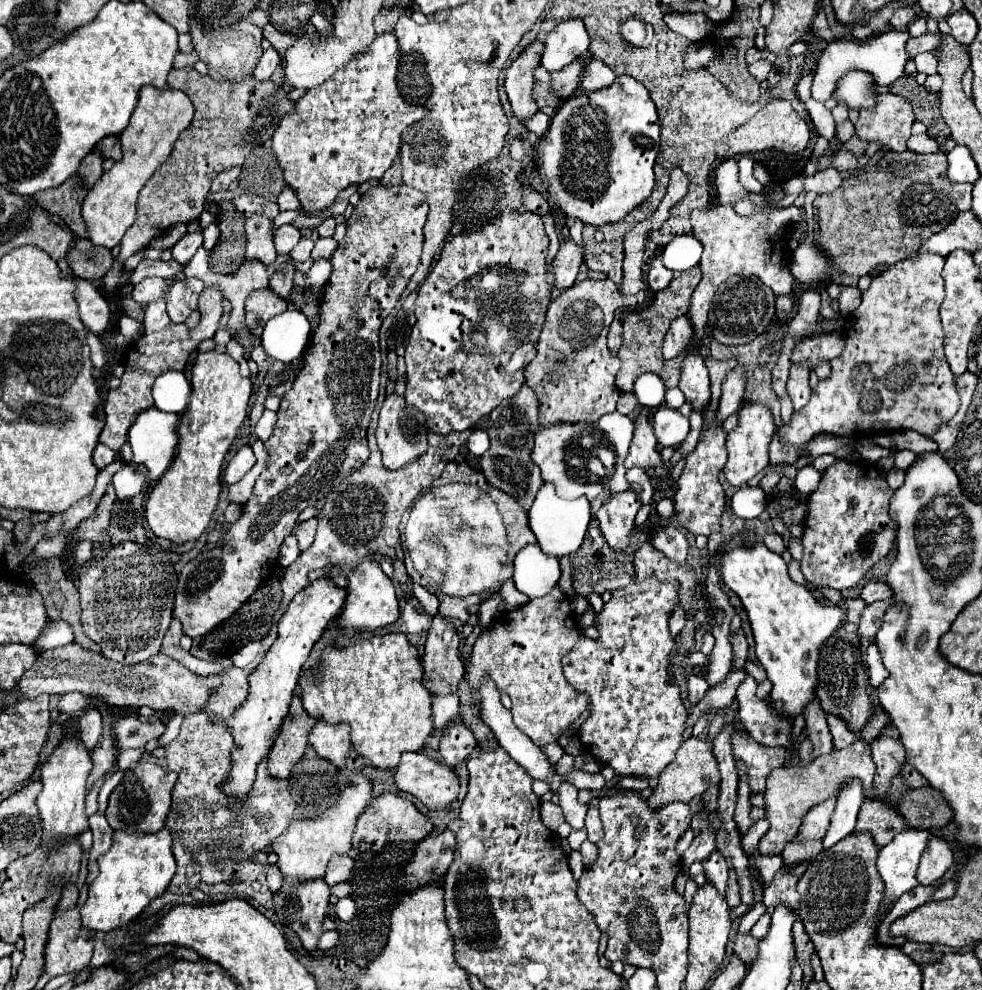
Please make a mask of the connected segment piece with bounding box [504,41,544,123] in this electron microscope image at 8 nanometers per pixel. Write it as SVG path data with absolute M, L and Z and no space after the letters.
M534 41L506 69L504 87L512 105L512 113L520 123L530 119L538 111L532 99L532 85L534 85L534 69L540 65L542 49L544 49L544 43Z

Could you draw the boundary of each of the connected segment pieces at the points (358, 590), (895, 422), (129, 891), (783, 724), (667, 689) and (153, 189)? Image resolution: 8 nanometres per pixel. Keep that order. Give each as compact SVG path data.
M370 555L366 557L358 567L354 567L348 575L348 597L346 603L340 611L340 627L346 631L356 631L356 629L366 629L366 631L376 631L380 627L386 627L398 619L398 599L394 593L394 585L390 577L380 569L378 557Z
M926 253L918 255L918 259L898 261L872 279L868 291L862 293L860 307L846 319L846 347L830 361L830 377L820 379L806 407L802 407L802 411L794 411L790 425L782 425L778 429L784 443L802 449L820 433L860 439L876 431L900 429L914 429L930 437L940 423L954 417L960 407L960 399L956 393L954 375L944 357L944 331L938 315L944 301L944 281L940 277L942 267L944 257Z
M168 829L156 833L114 831L112 847L98 857L98 877L88 887L88 899L80 907L82 923L94 931L112 931L136 919L142 909L168 887L176 859L172 853L174 835Z
M746 675L746 679L740 683L736 691L738 699L738 717L742 727L752 735L754 741L774 747L790 747L790 733L792 733L792 721L784 715L772 711L768 701L762 701L756 697L756 681L754 677Z
M648 577L612 591L604 607L598 613L594 611L592 627L598 631L598 637L592 639L582 633L570 653L562 659L568 683L576 691L588 695L590 717L580 725L578 739L600 767L612 767L618 777L658 777L658 773L676 757L676 751L684 741L682 733L686 729L688 711L684 707L680 687L670 683L668 677L670 659L676 653L676 639L668 629L668 619L672 609L678 605L678 589L680 585L676 581L658 581Z
M184 67L172 69L168 73L168 85L172 89L184 91L192 99L196 115L190 127L182 131L174 143L170 157L142 187L136 221L120 243L120 261L148 247L156 235L170 229L172 225L198 219L204 211L202 207L214 175L234 165L242 165L248 151L266 143L272 137L278 119L282 119L282 115L294 107L294 101L286 97L284 87L272 83L270 79L266 83L254 83L254 77L238 83L214 81L210 75L200 75L194 67Z

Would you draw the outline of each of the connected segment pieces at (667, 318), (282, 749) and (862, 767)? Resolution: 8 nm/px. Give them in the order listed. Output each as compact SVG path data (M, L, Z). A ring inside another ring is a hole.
M692 267L688 271L674 271L674 277L672 277L670 285L664 291L656 293L654 301L646 309L626 315L626 319L622 321L622 347L618 351L622 367L620 367L618 375L616 375L616 387L620 391L632 391L634 379L640 373L646 373L646 371L660 373L662 363L664 363L664 357L662 357L664 335L666 335L670 323L676 317L680 317L680 315L684 315L688 311L690 295L692 295L694 287L700 283L700 279L702 279L700 267Z
M294 695L288 717L284 719L278 739L268 755L268 773L276 779L286 779L292 767L304 755L308 745L308 733L314 727L316 719L310 717L300 703L300 697Z
M862 741L852 743L848 749L832 751L822 759L812 761L806 767L780 767L768 775L768 787L764 791L764 811L770 821L770 829L764 835L764 855L778 855L788 839L792 839L802 823L802 817L810 807L818 805L822 799L828 799L834 791L838 791L846 779L858 777L864 783L866 797L874 797L872 777L874 777L874 761L870 755L870 747ZM798 819L798 825L796 825Z

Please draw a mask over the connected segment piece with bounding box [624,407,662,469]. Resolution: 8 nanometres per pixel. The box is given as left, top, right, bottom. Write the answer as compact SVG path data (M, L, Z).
M640 409L640 413L634 419L634 435L630 443L630 453L624 461L624 465L630 467L658 467L660 455L656 449L656 437L652 433L652 423L650 423L650 409Z

